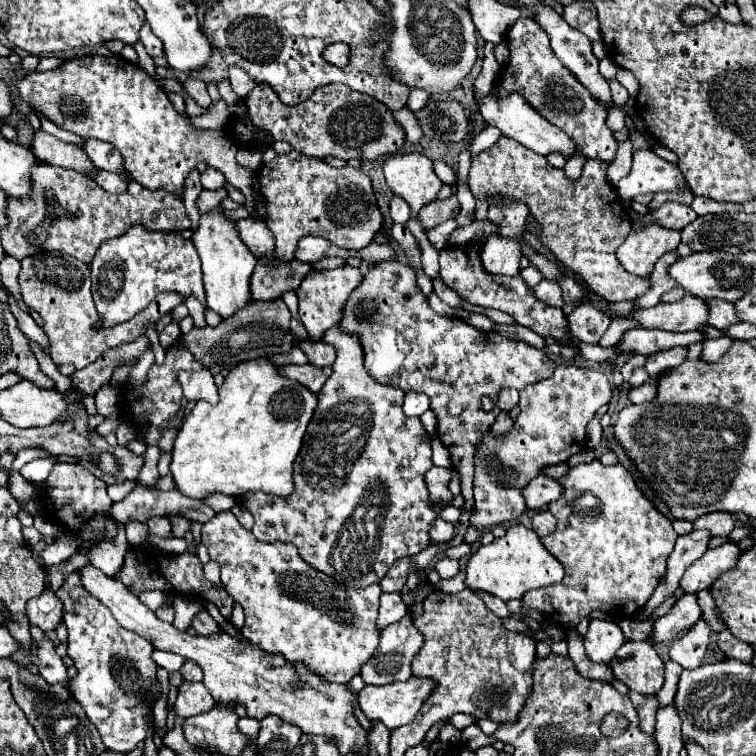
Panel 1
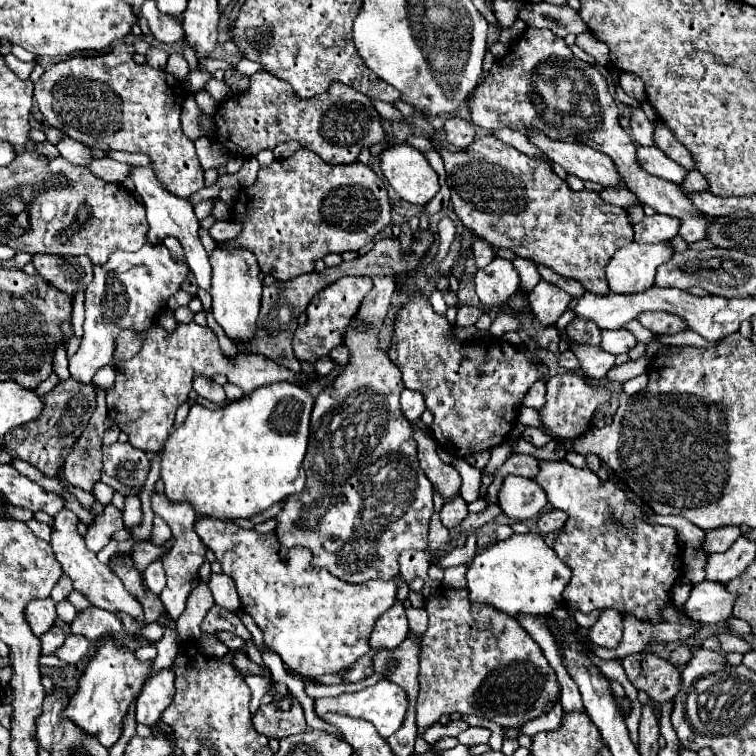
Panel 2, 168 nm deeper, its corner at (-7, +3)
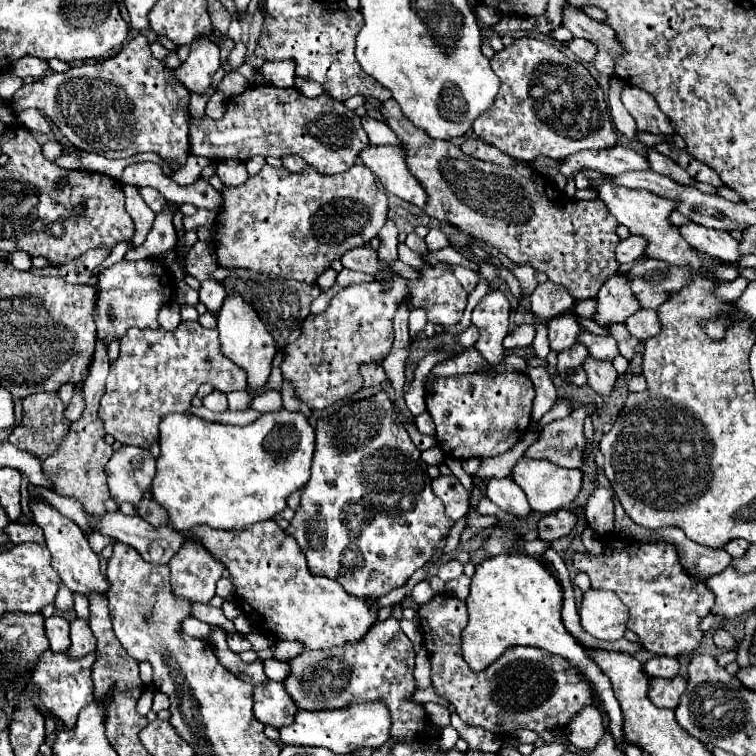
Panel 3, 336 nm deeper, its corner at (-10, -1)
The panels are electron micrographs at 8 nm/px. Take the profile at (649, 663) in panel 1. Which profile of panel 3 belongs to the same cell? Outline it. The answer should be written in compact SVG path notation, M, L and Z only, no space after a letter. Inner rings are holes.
M680 675L674 677L674 679L652 677L652 679L650 679L648 697L650 697L650 701L652 701L654 705L658 705L658 707L676 709L684 691L686 691L686 679L680 677Z

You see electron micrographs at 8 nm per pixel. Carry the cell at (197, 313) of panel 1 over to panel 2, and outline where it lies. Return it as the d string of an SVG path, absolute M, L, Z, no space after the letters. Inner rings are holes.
M135 167L129 175L133 179L133 183L137 185L137 193L141 195L141 201L145 205L145 211L147 211L147 223L149 223L149 231L147 231L147 243L157 243L157 241L163 241L165 237L177 237L185 249L185 255L187 255L187 263L191 267L191 271L195 273L195 279L197 279L197 285L201 289L211 289L211 265L209 265L209 259L207 259L207 253L199 241L199 221L193 213L193 205L187 201L187 199L181 199L169 191L165 191L165 187L161 187L161 183L157 183L157 177L151 169L147 167Z

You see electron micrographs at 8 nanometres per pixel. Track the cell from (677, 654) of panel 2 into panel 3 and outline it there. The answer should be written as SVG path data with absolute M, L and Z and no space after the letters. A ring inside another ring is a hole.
M654 657L652 661L646 663L644 671L650 677L664 677L664 679L672 679L678 675L680 663L676 657Z

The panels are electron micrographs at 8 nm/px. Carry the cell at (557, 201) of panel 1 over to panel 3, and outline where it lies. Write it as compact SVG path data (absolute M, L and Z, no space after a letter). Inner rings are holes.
M394 99L384 103L382 115L388 127L408 145L408 165L428 193L426 213L430 217L448 221L470 237L496 247L516 265L530 265L546 273L550 281L568 287L568 293L576 299L596 297L608 275L618 271L618 221L600 199L574 201L558 191L546 175L518 159L512 167L500 167L468 157L450 141L432 139L412 125Z

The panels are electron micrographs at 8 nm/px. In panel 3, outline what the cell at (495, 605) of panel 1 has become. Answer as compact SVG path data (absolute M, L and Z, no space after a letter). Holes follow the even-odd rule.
M588 705L580 709L566 727L568 741L582 749L592 749L604 733L606 733L604 719L600 709L596 709L596 705Z

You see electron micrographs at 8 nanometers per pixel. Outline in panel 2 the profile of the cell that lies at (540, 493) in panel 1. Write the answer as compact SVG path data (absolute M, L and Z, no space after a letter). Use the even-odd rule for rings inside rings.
M507 475L497 497L501 511L515 521L531 519L547 505L545 491L533 479L519 475Z

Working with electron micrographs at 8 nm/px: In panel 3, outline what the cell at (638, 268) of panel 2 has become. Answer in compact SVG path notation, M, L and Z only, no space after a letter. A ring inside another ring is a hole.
M626 271L610 275L598 293L596 321L600 325L610 325L616 321L624 323L628 315L636 313L638 309L640 301L630 289L630 275Z

